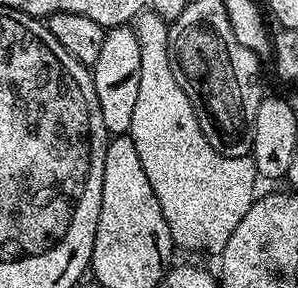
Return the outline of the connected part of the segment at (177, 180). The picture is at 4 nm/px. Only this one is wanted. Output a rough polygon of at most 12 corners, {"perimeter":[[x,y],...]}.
{"perimeter":[[137,34],[135,141],[174,248],[220,253],[258,194]]}

